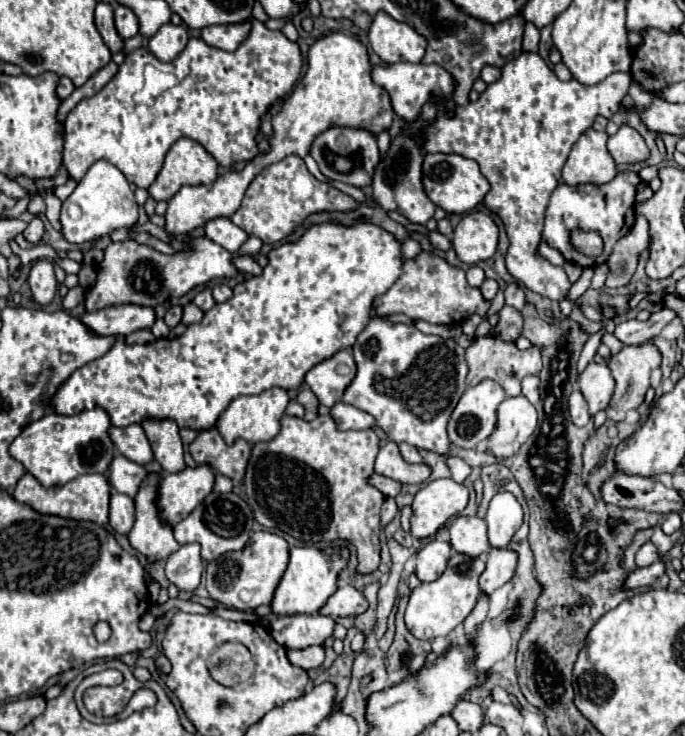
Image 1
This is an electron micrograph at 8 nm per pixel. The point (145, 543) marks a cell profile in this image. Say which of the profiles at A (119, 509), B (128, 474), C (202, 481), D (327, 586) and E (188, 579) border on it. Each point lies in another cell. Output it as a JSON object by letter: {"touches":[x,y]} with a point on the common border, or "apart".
{"A":{"touches":[134,516]},"B":{"touches":[140,486]},"C":{"touches":[157,507]},"D":"apart","E":{"touches":[173,552]}}

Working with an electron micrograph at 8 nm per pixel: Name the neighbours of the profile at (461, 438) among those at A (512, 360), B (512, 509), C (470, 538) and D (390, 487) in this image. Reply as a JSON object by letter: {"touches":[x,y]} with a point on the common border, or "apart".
{"A":{"touches":[494,382]},"B":"apart","C":"apart","D":"apart"}

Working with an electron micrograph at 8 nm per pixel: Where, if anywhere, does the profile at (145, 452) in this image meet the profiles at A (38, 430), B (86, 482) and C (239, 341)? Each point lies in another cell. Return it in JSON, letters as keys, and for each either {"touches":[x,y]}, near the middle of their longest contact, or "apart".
{"A":{"touches":[112,441]},"B":"apart","C":{"touches":[126,425]}}

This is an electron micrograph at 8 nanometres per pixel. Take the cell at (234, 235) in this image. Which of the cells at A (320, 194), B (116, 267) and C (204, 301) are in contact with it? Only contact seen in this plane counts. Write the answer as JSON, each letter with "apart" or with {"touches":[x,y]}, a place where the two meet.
{"A":{"touches":[239,227]},"B":{"touches":[218,244]},"C":"apart"}

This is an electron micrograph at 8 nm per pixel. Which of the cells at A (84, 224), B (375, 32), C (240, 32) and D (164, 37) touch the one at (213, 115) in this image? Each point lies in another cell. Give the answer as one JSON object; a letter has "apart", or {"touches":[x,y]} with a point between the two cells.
{"A":{"touches":[111,163]},"B":"apart","C":{"touches":[226,49]},"D":{"touches":[169,60]}}

